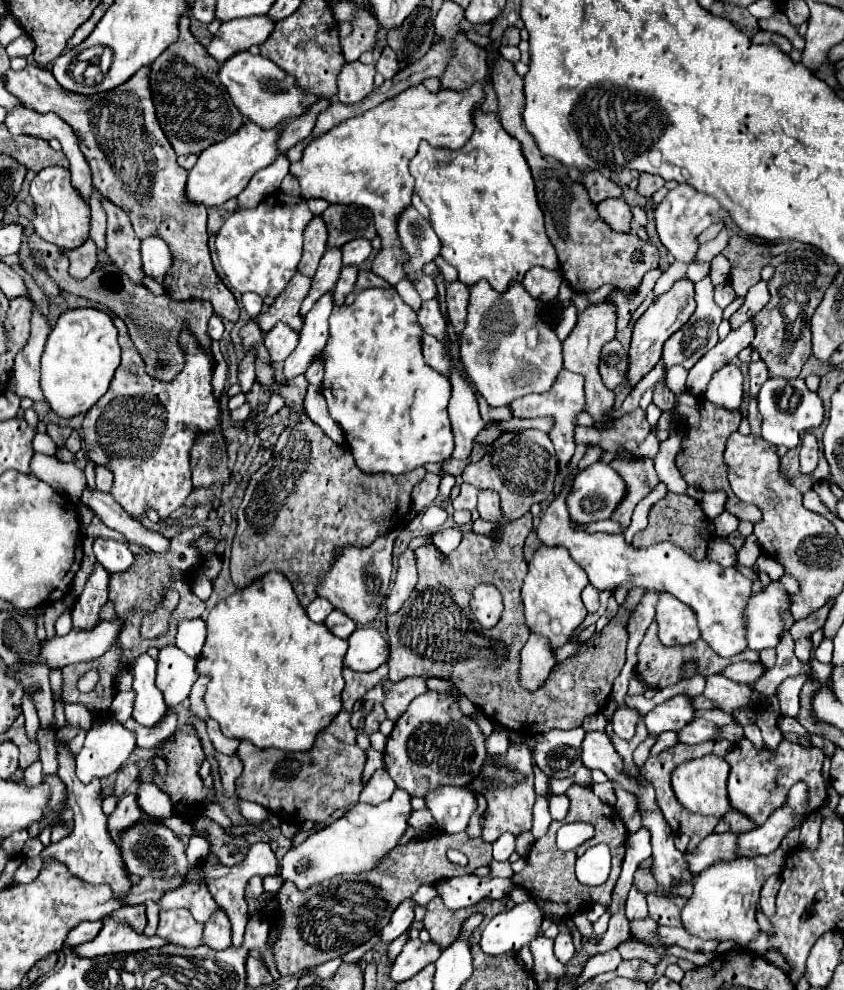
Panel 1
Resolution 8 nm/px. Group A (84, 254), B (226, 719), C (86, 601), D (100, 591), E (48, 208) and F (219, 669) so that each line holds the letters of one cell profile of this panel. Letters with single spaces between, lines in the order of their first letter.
A
B F
C D
E

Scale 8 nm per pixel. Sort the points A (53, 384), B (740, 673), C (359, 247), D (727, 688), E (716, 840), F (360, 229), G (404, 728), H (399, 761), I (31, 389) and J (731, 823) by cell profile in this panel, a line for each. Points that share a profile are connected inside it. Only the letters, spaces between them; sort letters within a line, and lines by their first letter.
A
B
C
D
E
F
G H
I
J

